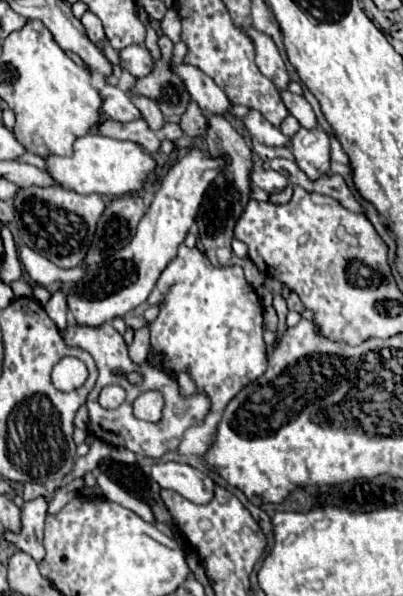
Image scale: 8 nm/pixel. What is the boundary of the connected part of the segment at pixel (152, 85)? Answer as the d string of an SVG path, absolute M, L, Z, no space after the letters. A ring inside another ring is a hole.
M160 36L158 46L161 50L160 60L154 64L154 70L148 76L136 80L132 90L136 90L136 94L152 98L160 106L164 116L174 116L174 114L180 116L184 114L190 102L190 94L180 76L176 76L176 72L172 72L170 68L174 50L172 40L168 36Z

